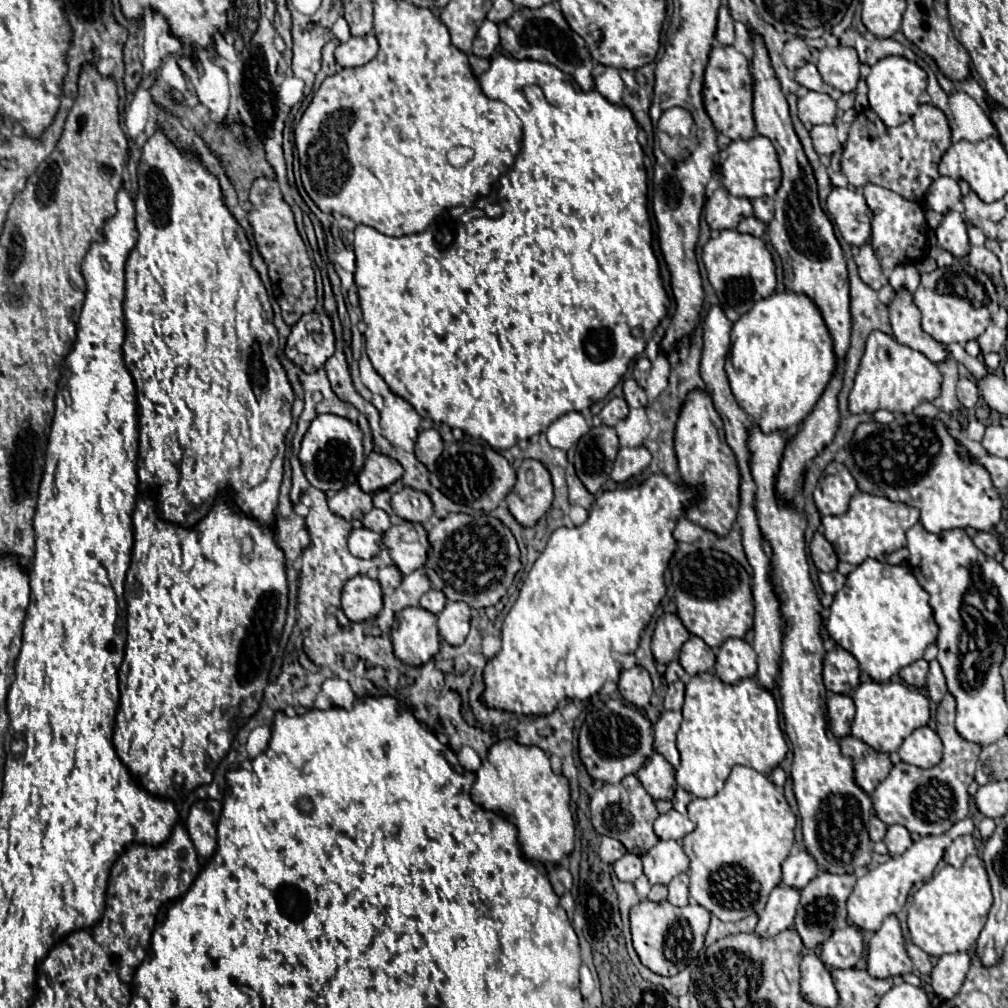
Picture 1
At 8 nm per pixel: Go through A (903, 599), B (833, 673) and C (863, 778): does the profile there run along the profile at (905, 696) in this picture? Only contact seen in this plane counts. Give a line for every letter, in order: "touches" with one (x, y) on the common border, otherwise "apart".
A: touches (881, 681)
B: touches (856, 688)
C: touches (870, 746)

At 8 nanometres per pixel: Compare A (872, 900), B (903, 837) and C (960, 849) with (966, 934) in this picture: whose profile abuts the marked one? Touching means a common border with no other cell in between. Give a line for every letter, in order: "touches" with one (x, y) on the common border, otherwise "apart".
A: touches (932, 874)
B: apart
C: touches (962, 864)

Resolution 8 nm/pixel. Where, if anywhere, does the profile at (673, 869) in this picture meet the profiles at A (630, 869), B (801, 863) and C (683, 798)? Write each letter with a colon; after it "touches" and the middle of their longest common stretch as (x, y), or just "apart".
A: touches (642, 865)
B: apart
C: apart

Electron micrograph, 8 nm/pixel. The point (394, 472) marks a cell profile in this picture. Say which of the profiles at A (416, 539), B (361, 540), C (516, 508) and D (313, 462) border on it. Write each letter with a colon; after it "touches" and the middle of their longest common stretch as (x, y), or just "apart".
A: apart
B: apart
C: apart
D: touches (361, 469)

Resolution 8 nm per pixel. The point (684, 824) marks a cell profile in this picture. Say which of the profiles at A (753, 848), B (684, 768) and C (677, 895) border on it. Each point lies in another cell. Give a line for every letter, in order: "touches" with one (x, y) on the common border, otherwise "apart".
A: touches (692, 830)
B: apart
C: apart

